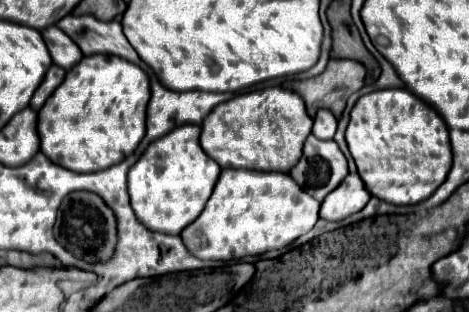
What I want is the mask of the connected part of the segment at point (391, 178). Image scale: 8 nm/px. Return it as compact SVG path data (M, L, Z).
M406 88L362 96L350 114L346 142L368 192L390 204L418 204L446 180L452 168L448 126L438 112Z

